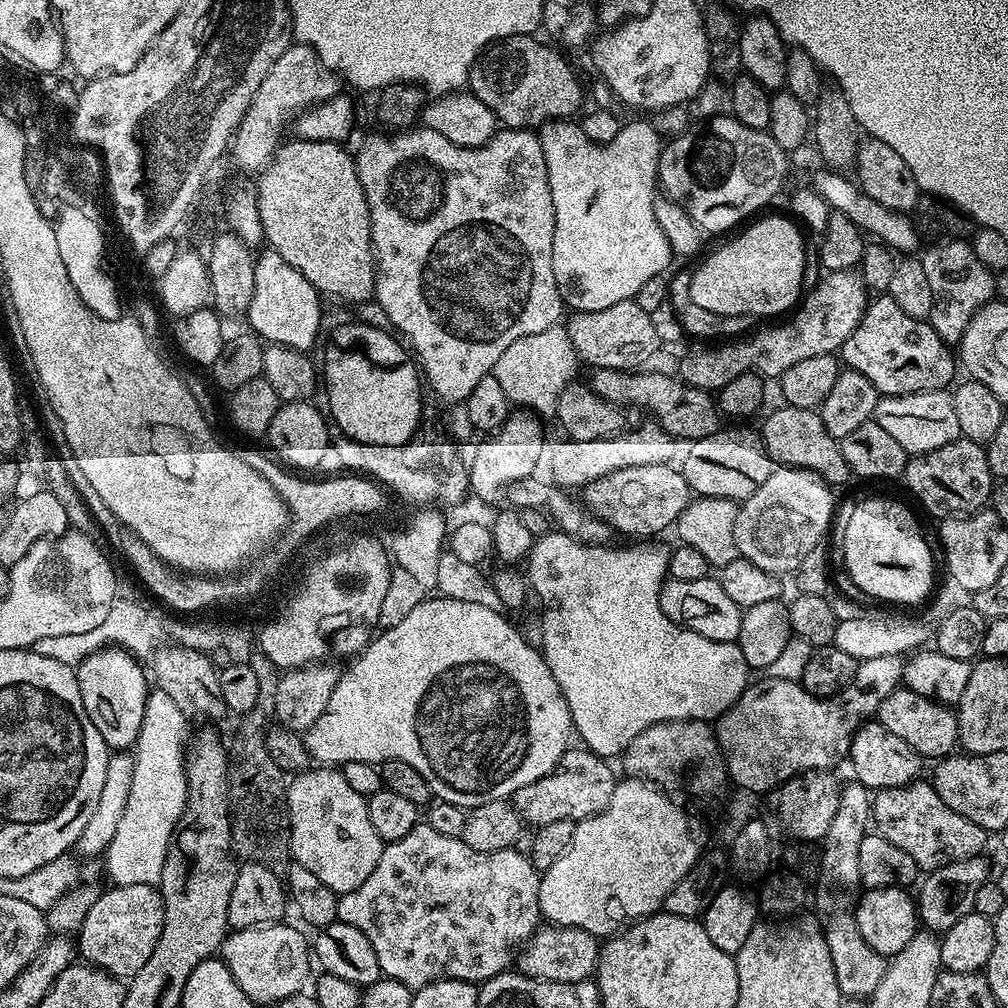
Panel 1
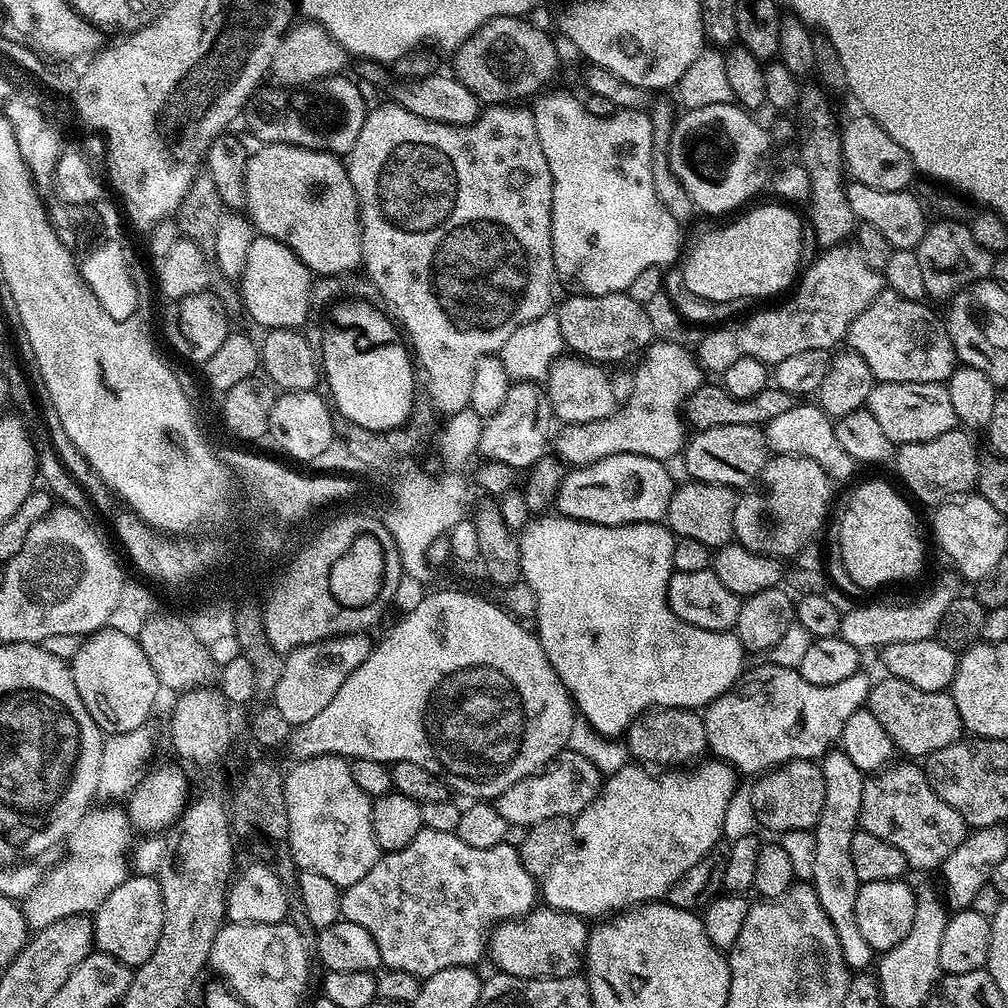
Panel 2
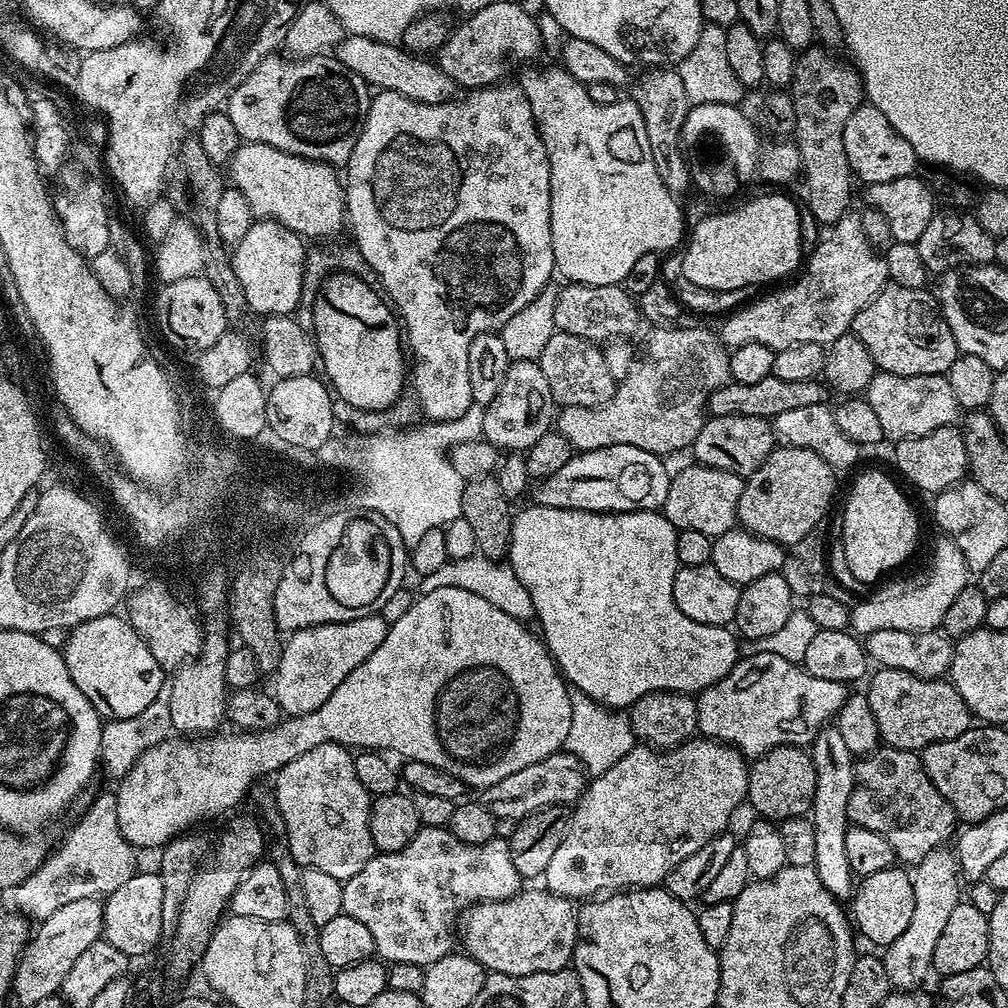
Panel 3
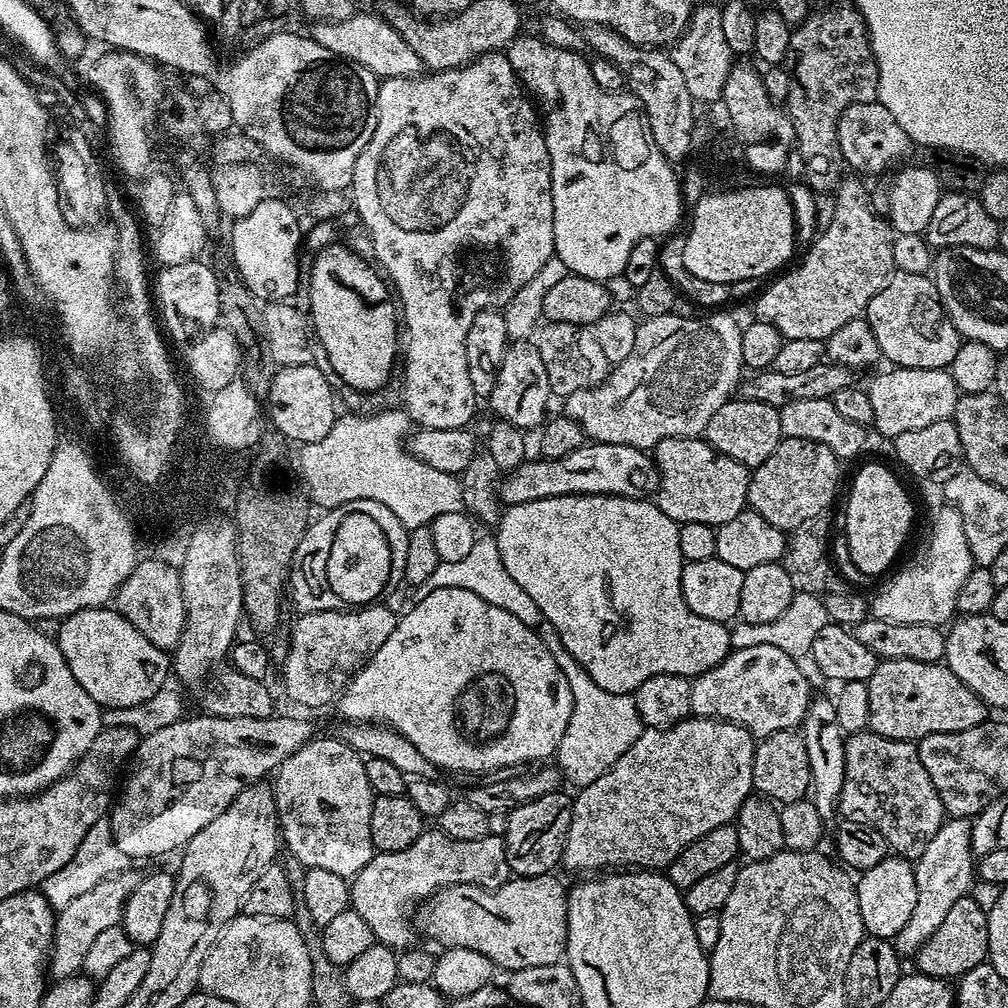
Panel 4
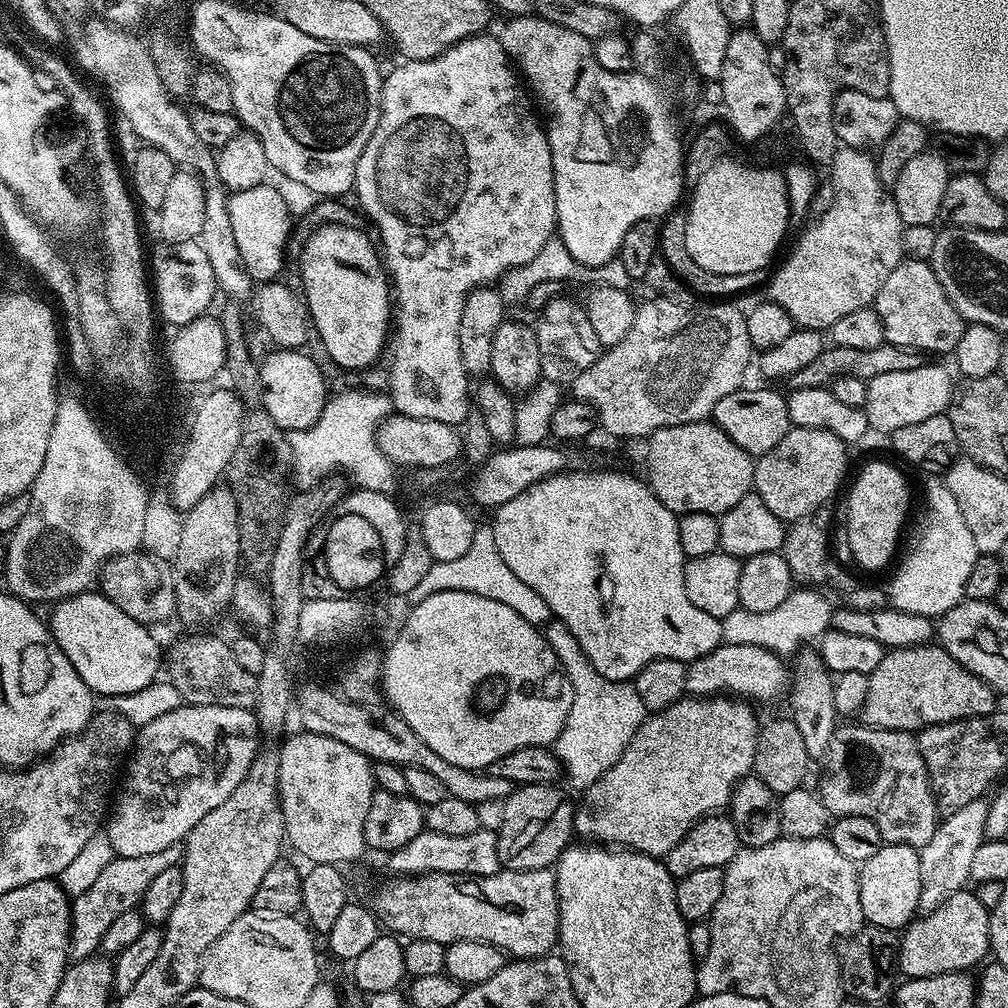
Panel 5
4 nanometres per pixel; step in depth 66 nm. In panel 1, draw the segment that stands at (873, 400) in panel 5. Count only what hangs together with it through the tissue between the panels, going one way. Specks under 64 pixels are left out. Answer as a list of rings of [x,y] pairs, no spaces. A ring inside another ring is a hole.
[[[943,388],[901,396],[881,396],[876,404],[874,419],[878,426],[882,426],[882,430],[886,430],[886,434],[891,434],[898,441],[898,446],[902,446],[912,456],[938,450],[938,446],[946,446],[946,442],[954,442],[962,436],[952,392]]]

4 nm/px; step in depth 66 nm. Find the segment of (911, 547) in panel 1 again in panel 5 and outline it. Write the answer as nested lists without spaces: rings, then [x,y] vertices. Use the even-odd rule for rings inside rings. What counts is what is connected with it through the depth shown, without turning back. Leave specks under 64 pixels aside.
[[[884,460],[870,461],[857,474],[856,481],[848,492],[848,548],[852,551],[853,558],[866,571],[876,572],[879,568],[886,567],[888,563],[889,565],[893,563],[902,544],[900,531],[904,528],[904,519],[907,516],[907,478],[894,465],[887,464]]]

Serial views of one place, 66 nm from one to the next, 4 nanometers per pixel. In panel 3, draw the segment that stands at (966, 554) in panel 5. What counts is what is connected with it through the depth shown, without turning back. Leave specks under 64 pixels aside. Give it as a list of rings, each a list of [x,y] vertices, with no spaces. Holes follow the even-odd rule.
[[[940,538],[932,548],[932,557],[921,572],[904,576],[901,580],[889,579],[889,584],[881,583],[865,600],[857,599],[850,608],[850,628],[857,637],[874,634],[874,630],[910,630],[911,632],[931,632],[939,629],[944,622],[946,610],[954,603],[954,598],[969,587],[970,569],[962,550],[953,540]]]

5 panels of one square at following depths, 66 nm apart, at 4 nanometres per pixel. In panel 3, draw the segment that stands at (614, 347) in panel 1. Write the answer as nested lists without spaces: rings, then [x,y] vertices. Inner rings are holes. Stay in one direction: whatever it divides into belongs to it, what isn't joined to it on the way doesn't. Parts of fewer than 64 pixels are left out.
[[[571,282],[563,285],[561,290],[552,300],[554,322],[559,331],[566,334],[574,334],[578,338],[586,338],[593,344],[600,346],[605,342],[616,342],[621,338],[632,338],[636,331],[642,325],[642,315],[640,313],[637,301],[629,295],[627,289],[619,284],[610,286],[586,286],[585,284],[573,284]]]

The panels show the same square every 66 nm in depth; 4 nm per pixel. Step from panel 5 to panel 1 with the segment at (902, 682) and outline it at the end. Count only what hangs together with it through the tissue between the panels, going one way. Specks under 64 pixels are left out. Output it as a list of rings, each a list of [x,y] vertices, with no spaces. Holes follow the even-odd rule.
[[[901,686],[886,694],[886,698],[882,698],[882,706],[878,706],[875,719],[886,726],[890,734],[902,738],[912,753],[921,758],[929,756],[929,761],[935,762],[957,751],[960,731],[955,711],[949,705],[939,704],[937,700],[922,698],[909,688]]]

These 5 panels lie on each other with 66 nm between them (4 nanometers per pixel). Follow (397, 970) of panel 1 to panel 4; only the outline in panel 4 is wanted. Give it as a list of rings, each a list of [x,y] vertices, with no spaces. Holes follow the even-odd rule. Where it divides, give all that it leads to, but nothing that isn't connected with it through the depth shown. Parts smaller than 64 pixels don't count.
[[[425,830],[406,850],[397,852],[376,852],[356,876],[351,877],[350,887],[352,899],[350,906],[367,922],[372,931],[375,943],[384,944],[393,950],[405,950],[417,943],[417,929],[410,917],[414,909],[429,896],[439,892],[441,888],[449,888],[455,884],[476,884],[479,888],[497,888],[510,878],[503,836],[486,835],[474,842],[458,842],[458,838],[450,838],[438,830]]]

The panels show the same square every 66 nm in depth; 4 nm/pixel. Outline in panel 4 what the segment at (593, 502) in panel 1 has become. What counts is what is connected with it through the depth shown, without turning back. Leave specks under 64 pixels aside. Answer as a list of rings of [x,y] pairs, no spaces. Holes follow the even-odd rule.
[[[586,442],[580,448],[570,450],[570,454],[562,458],[535,459],[525,459],[524,463],[511,469],[499,481],[501,505],[534,502],[538,498],[577,496],[578,494],[648,498],[655,493],[660,482],[660,473],[656,470],[655,459],[645,449],[634,446]]]

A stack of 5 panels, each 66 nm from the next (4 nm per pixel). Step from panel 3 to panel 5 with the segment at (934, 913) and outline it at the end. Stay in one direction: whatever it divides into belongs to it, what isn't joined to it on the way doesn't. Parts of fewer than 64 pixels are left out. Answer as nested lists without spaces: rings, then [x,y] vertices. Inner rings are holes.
[[[981,798],[974,802],[966,802],[966,806],[962,806],[962,810],[947,813],[937,823],[934,838],[930,838],[930,842],[926,842],[926,846],[918,849],[920,869],[922,870],[922,894],[919,906],[921,913],[934,911],[938,906],[942,906],[942,902],[946,902],[946,898],[961,891],[967,885],[964,883],[969,883],[974,850],[978,850],[978,846],[986,839],[984,827],[987,813],[987,799]]]

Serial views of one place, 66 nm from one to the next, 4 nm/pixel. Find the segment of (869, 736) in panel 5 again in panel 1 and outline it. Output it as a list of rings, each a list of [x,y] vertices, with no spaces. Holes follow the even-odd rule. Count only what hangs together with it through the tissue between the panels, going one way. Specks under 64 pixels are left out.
[[[917,778],[906,786],[879,789],[871,801],[875,831],[886,838],[886,842],[894,842],[894,846],[906,850],[920,870],[941,868],[952,860],[977,855],[990,840],[989,833],[982,826],[974,826],[974,822],[962,818],[962,814],[954,814],[924,778]]]

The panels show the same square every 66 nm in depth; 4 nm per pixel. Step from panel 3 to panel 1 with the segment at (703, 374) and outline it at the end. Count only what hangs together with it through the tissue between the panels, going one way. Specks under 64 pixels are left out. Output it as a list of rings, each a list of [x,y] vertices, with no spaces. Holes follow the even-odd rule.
[[[659,426],[644,428],[641,432],[617,434],[607,440],[573,440],[563,438],[551,445],[546,468],[552,471],[551,479],[564,490],[583,489],[592,480],[602,478],[619,468],[626,466],[646,466],[647,464],[666,464],[673,458],[678,441]],[[628,432],[628,433],[627,433]],[[625,435],[625,436],[624,436]],[[552,456],[552,457],[551,457]]]

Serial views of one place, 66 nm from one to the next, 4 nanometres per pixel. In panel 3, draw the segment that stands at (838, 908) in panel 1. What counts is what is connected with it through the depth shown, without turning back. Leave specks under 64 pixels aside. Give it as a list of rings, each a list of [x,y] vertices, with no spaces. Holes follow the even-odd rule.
[[[834,726],[821,728],[820,733],[812,739],[810,751],[816,775],[816,789],[810,813],[815,839],[814,867],[833,896],[848,898],[854,892],[854,877],[850,870],[850,861],[846,859],[846,830],[850,826],[848,807],[856,781],[856,760],[842,739],[842,734],[838,734]]]

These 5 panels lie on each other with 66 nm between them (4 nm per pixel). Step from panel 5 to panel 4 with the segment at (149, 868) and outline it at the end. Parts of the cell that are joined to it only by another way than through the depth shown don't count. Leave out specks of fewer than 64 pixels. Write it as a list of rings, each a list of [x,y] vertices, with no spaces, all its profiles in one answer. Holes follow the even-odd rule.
[[[134,870],[112,875],[104,881],[98,882],[92,890],[87,890],[86,894],[71,899],[64,908],[56,912],[56,925],[50,949],[50,972],[51,975],[53,972],[56,980],[65,980],[67,976],[75,976],[83,969],[86,953],[90,951],[94,938],[98,938],[98,934],[102,934],[102,930],[123,921],[126,902],[130,898],[134,886],[138,886],[141,879],[141,873],[136,873]]]

